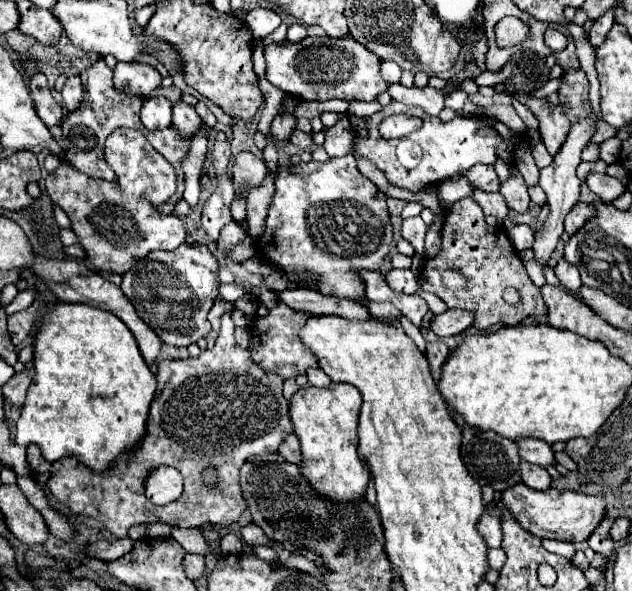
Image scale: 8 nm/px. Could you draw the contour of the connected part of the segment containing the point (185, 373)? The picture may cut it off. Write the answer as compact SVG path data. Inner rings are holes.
M230 312L222 316L222 326L218 340L212 350L204 350L198 358L188 358L188 360L164 360L158 366L156 372L158 378L158 390L156 398L150 406L150 416L148 416L148 434L144 442L132 452L124 454L124 458L116 460L120 470L110 470L108 474L92 474L84 464L78 462L78 458L62 458L56 462L46 462L40 454L40 448L36 444L28 444L28 464L34 470L40 472L50 472L54 470L54 484L48 482L52 494L56 500L60 500L64 506L68 506L76 516L90 516L98 522L104 524L108 532L112 532L116 538L126 538L128 530L136 524L156 524L156 522L170 522L178 524L180 528L196 528L206 522L214 526L228 526L234 524L242 518L242 512L246 510L246 502L240 494L240 484L238 484L238 472L228 472L228 470L240 470L240 466L246 462L248 456L252 454L266 454L266 452L278 452L280 442L286 440L288 434L294 434L292 420L286 408L286 398L282 396L282 380L278 374L262 370L254 360L250 358L250 352L240 348L234 342L234 322L230 320ZM168 464L174 466L182 476L184 476L184 492L178 502L168 504L168 506L156 506L148 502L144 496L144 478L146 472L160 466ZM214 464L218 470L220 486L208 488L204 486L200 472L204 466Z

